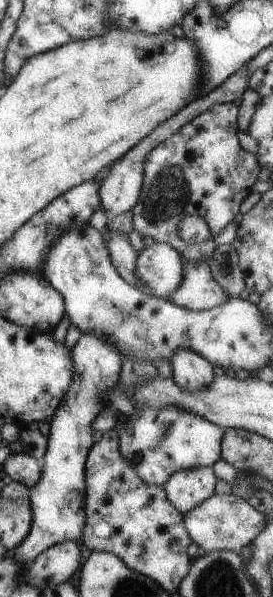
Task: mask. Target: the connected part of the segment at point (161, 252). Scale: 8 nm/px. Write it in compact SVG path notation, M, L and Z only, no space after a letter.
M154 242L137 253L135 272L143 294L164 298L181 282L183 258L167 244Z

